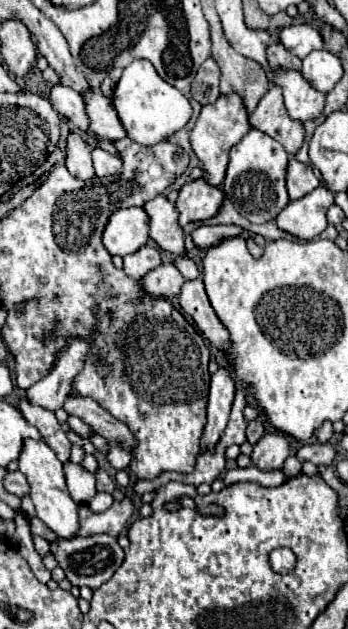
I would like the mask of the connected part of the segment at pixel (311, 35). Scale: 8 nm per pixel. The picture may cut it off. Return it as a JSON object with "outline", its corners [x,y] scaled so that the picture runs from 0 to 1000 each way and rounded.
{"outline":[[[874,37],[810,46],[799,56],[799,65],[862,94],[874,94],[885,84],[897,84],[908,78],[925,78],[925,72],[931,72],[920,52],[902,43],[874,40]]]}

